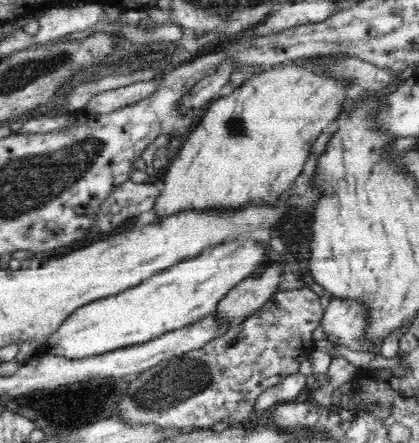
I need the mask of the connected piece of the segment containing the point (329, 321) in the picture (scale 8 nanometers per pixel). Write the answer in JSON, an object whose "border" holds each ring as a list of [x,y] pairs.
{"border":[[[332,298],[320,324],[326,341],[347,346],[350,350],[368,351],[372,354],[380,352],[380,346],[368,347],[369,341],[364,338],[367,310],[363,309],[361,302]]]}

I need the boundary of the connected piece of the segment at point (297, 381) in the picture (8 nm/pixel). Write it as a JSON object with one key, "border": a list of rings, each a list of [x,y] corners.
{"border":[[[299,371],[286,376],[280,384],[268,388],[257,397],[253,405],[253,418],[274,404],[287,403],[298,398],[304,386],[306,386],[306,376]]]}

